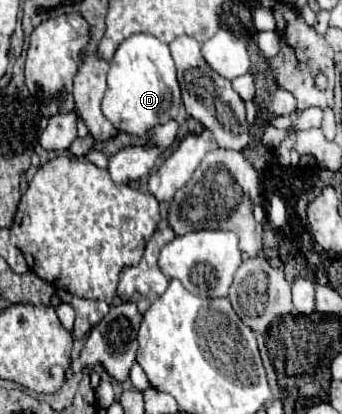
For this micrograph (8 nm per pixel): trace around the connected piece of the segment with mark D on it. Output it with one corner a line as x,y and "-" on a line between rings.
137,33
127,37
111,59
107,89
101,101
103,115
117,131
143,137
155,125
175,119
181,107
181,91
175,77
175,65
169,47
153,35

